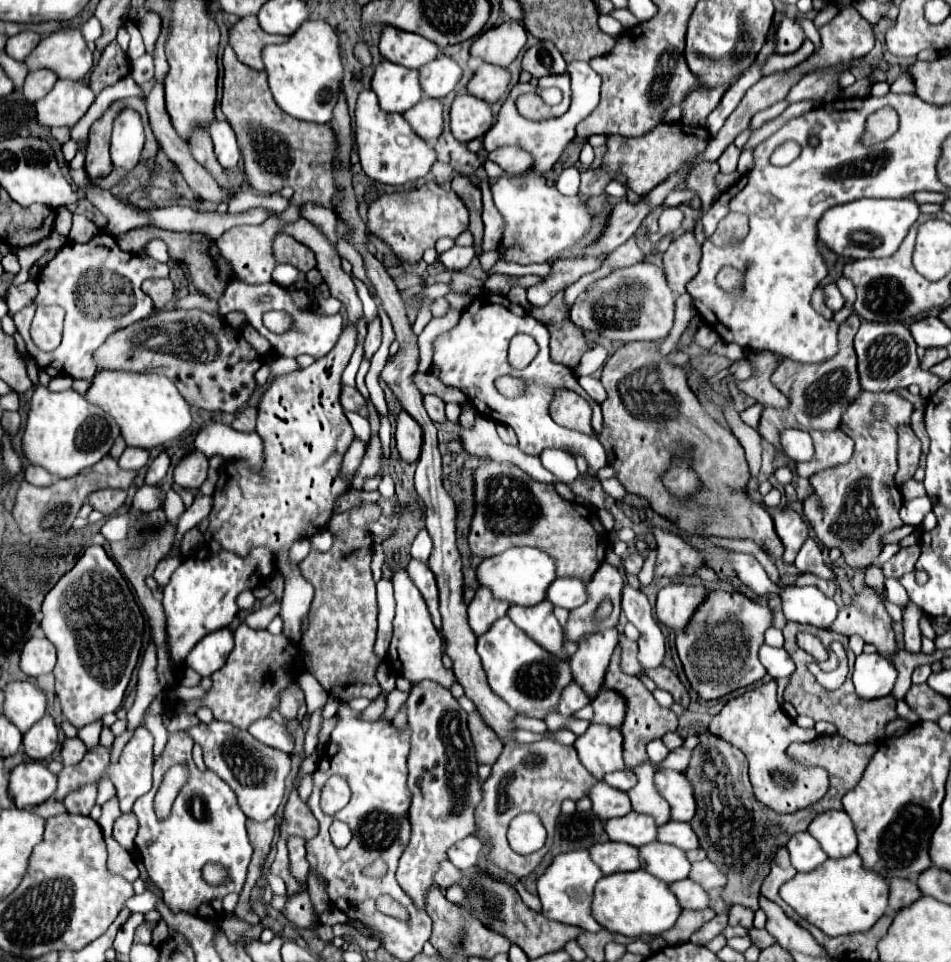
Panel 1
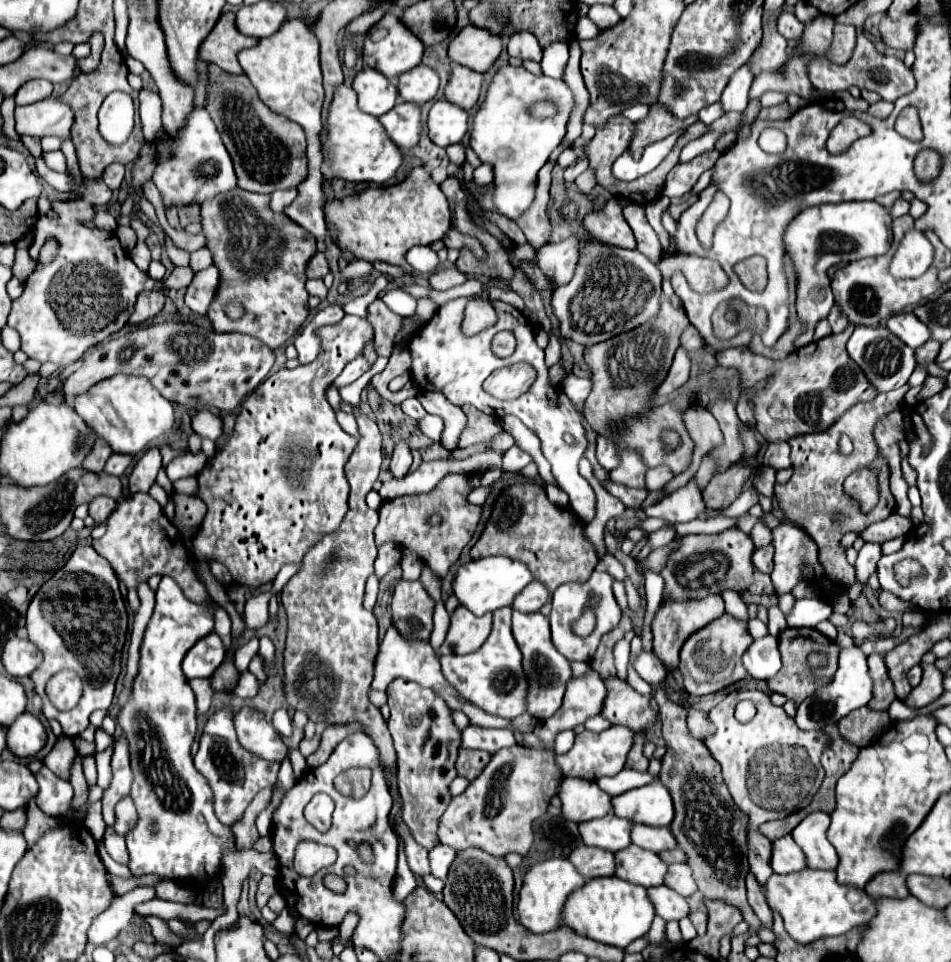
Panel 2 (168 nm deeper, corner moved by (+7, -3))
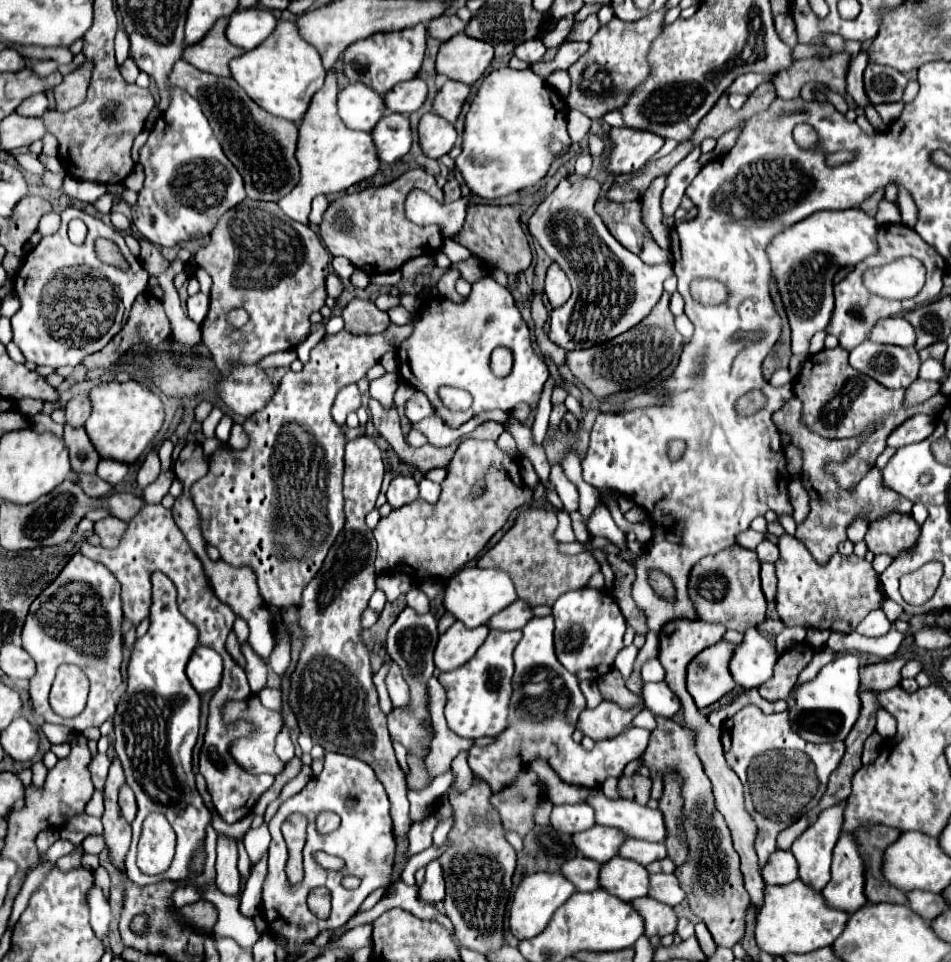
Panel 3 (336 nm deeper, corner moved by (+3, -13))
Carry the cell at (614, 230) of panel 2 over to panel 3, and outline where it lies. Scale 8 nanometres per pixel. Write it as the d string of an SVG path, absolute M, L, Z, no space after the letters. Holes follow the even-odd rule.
M601 198L595 208L617 240L633 254L641 254L645 238L651 238L651 232L643 224L643 204L639 200L611 202L607 198Z

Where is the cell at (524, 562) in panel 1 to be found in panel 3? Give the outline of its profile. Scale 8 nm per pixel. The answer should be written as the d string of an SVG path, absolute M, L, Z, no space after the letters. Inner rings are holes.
M475 566L461 568L455 576L451 576L445 582L445 590L443 590L445 610L451 612L457 620L461 620L467 628L477 628L481 624L487 624L493 614L501 612L515 600L517 600L517 594L515 594L515 586L509 574L503 570L493 570L493 568L489 570L481 570Z

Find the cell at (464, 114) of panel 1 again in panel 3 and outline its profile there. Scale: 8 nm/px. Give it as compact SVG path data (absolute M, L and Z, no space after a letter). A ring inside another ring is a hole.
M433 112L421 116L417 134L419 134L419 146L421 146L423 154L429 158L441 158L443 154L447 154L453 148L453 144L457 140L457 132L455 132L453 124L449 124L447 120L439 118Z

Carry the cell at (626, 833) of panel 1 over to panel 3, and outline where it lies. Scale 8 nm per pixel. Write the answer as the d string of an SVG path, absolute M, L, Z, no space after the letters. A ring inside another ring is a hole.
M593 826L587 832L577 832L571 836L575 848L591 860L597 860L599 864L611 860L617 856L619 846L623 844L627 836L619 828L609 828L609 826Z

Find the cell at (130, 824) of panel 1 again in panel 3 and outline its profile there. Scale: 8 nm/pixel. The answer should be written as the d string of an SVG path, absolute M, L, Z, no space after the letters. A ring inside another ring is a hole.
M127 782L119 790L119 806L121 806L121 812L123 812L125 820L133 822L135 814L137 814L137 804L135 804L133 790L131 790L131 786L127 786Z

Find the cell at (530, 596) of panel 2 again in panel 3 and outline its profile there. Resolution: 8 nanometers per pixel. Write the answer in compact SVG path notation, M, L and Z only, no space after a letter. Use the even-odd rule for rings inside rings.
M515 600L511 606L507 606L507 610L503 610L503 614L497 614L495 618L491 618L487 628L491 628L491 630L517 630L517 628L523 628L531 620L531 616L533 616L531 606L523 600Z

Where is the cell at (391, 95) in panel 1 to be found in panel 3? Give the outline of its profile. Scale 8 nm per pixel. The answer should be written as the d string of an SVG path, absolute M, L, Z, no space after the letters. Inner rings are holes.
M355 82L339 90L337 110L347 128L371 132L385 114L385 102L381 94Z

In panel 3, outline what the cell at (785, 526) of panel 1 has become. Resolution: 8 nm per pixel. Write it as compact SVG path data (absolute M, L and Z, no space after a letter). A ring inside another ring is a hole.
M785 534L779 538L779 560L775 562L777 568L777 612L785 626L801 626L801 628L815 628L815 630L829 630L829 632L855 632L859 622L873 610L879 610L887 594L883 594L883 586L879 582L879 574L873 566L855 554L843 556L833 554L827 564L819 564L809 550L793 536Z

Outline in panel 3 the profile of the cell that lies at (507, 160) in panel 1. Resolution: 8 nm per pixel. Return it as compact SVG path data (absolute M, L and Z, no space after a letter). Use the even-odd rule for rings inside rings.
M413 190L405 200L405 216L421 226L435 224L439 226L443 238L453 238L463 226L465 206L465 198L455 200L451 204L439 204L427 192Z

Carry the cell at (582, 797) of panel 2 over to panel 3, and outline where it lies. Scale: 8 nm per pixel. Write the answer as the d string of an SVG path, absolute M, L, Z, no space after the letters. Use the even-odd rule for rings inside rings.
M585 802L559 804L559 806L553 806L549 822L551 826L555 826L555 830L563 834L575 834L575 832L583 832L595 826L595 812Z

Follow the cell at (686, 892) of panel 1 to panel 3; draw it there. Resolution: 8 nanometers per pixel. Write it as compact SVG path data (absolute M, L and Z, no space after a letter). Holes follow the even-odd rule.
M649 896L637 898L631 902L631 906L635 906L635 910L639 910L639 914L643 914L643 922L645 922L645 936L667 936L675 932L675 924L677 924L677 914L671 906L657 902Z

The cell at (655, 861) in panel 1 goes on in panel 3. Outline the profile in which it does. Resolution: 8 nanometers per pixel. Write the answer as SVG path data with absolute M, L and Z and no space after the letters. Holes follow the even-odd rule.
M615 856L611 862L601 864L601 888L623 900L635 900L649 892L649 872L627 858Z

